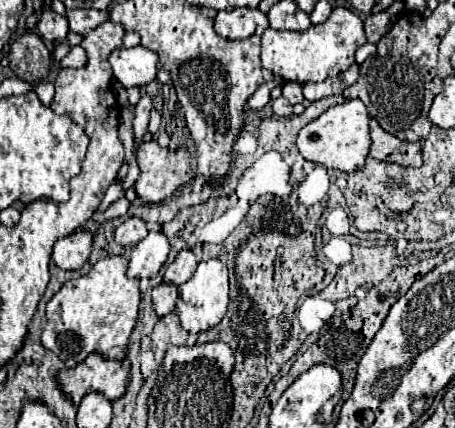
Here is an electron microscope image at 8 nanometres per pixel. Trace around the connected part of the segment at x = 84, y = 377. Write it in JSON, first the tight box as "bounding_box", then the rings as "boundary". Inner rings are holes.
{"bounding_box":[57,354,129,404],"boundary":[[[89,354],[75,368],[61,370],[57,374],[59,386],[73,400],[73,404],[79,404],[85,394],[99,390],[109,400],[121,398],[121,394],[125,394],[125,386],[129,386],[129,378],[129,362],[109,360],[101,354]]]}

